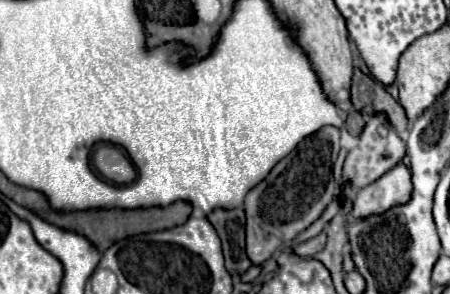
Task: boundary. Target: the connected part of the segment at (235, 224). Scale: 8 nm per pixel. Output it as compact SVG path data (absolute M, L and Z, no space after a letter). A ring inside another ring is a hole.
M215 209L209 215L211 225L223 241L225 267L231 275L241 275L251 267L251 261L245 255L245 213L243 209Z

